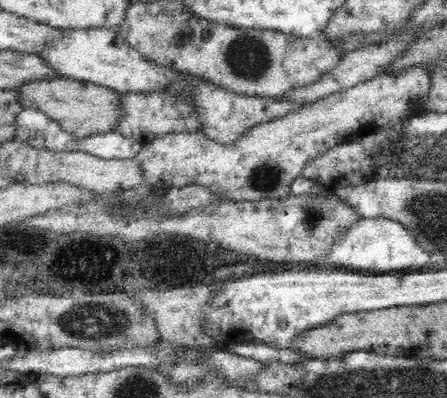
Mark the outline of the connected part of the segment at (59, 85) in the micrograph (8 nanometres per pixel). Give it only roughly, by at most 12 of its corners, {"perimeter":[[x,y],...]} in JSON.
{"perimeter":[[66,77],[18,86],[74,138],[115,130],[120,95]]}

